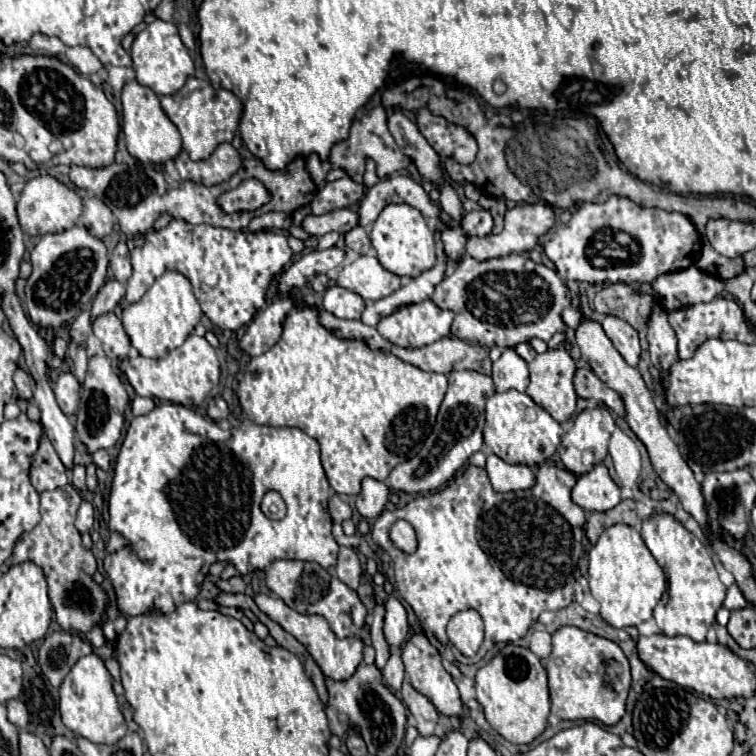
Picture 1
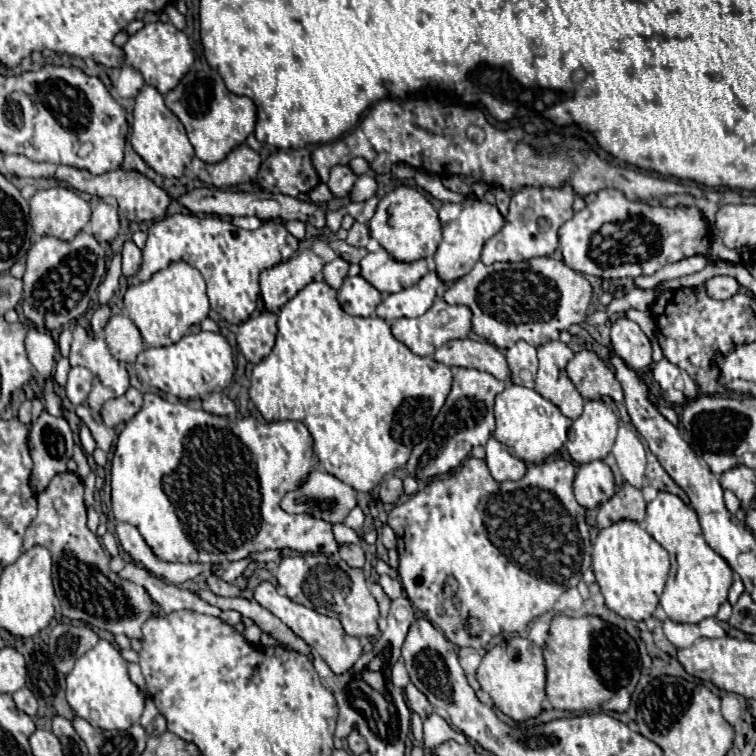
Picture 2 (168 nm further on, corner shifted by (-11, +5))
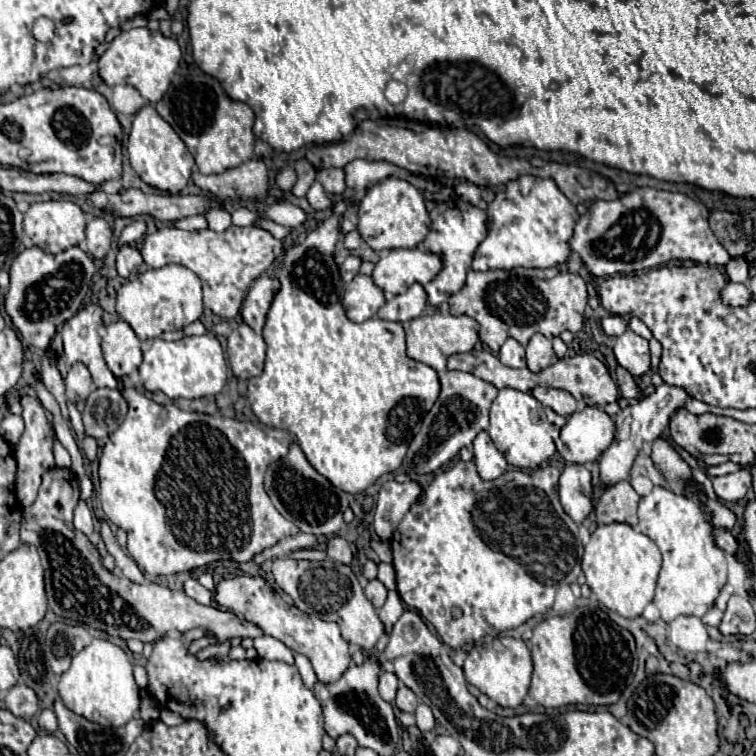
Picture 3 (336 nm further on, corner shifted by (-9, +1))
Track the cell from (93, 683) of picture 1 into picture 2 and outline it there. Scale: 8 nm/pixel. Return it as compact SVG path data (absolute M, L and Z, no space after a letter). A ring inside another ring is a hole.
M100 640L92 650L76 660L74 670L66 678L66 700L78 718L88 720L92 726L102 730L128 730L136 724L144 710L144 700L138 686L130 680L126 662L118 648L110 642Z

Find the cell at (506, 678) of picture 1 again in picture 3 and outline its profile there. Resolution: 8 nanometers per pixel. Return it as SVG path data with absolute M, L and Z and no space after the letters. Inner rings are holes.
M500 638L502 650L496 650L492 644L476 644L468 650L468 656L464 660L464 676L468 684L476 686L482 694L498 702L500 706L510 706L516 708L520 706L522 698L528 694L530 686L530 676L532 676L532 660L530 660L530 648L526 646L524 640L516 638Z

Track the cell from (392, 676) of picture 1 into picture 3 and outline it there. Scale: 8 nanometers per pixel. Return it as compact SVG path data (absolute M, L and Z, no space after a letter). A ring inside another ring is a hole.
M382 672L380 682L378 682L378 692L386 702L392 702L398 690L398 678L392 672Z

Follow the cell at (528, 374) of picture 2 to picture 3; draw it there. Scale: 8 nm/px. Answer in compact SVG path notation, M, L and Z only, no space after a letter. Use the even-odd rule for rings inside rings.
M508 338L498 352L498 358L502 364L512 366L512 368L524 368L526 366L526 358L524 358L524 346L520 342L516 342L514 338Z

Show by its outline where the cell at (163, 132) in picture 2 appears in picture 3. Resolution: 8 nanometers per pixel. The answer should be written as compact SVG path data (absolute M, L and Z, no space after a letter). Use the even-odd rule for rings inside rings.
M144 106L132 120L132 132L128 138L128 160L134 172L146 184L170 194L178 194L188 184L194 168L194 156L188 152L186 144L170 128L170 124L166 124L166 120L158 116L152 106Z

